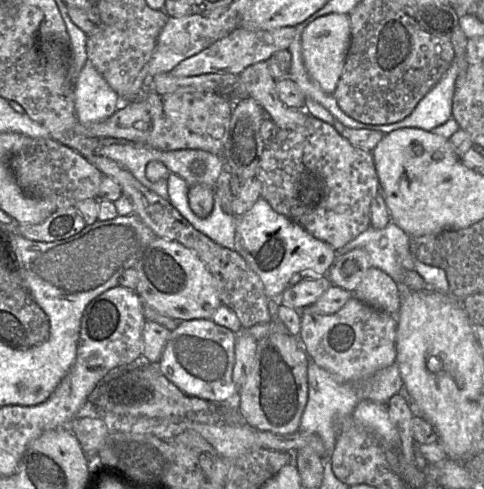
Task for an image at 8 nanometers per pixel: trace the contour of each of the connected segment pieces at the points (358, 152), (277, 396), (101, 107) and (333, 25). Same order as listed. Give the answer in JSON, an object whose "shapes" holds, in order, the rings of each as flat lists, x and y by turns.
{"shapes":[[[308,114,305,123,295,129,279,128,273,139,265,143,264,150,257,165,255,177,262,184,261,197,267,200,276,212,298,223,312,236,327,242,335,250,342,248,345,244,356,238,371,226,371,203,374,197,380,192,380,184,372,151,353,146,347,139,337,132,333,125,328,124,313,115]],[[273,331,257,341,254,361,238,394,238,410,247,425,274,434,293,434,299,430,300,421,308,400,309,357,299,337,288,331]],[[87,60,75,89,75,112,81,124,103,121,112,116,122,101,93,64]],[[328,14,317,18,302,32,301,46,305,69,327,94,333,95,345,65,350,46,350,17,348,14]]]}

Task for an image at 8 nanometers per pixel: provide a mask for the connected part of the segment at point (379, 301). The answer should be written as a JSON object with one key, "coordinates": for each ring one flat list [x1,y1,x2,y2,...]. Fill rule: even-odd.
{"coordinates":[[374,266,366,271,353,295,358,300,391,315,397,314,402,301,395,281]]}

